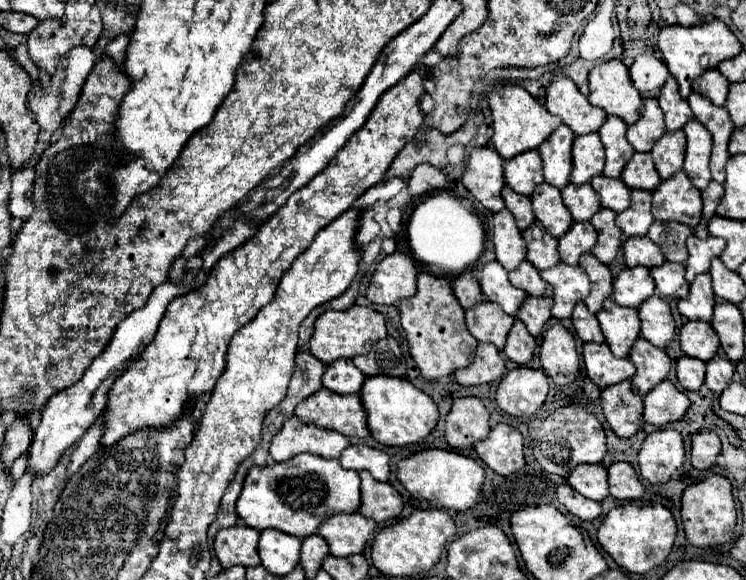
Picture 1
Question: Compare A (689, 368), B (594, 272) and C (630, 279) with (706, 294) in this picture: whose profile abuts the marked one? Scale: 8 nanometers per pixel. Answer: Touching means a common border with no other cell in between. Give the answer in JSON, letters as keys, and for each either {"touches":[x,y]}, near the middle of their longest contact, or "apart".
{"A":"apart","B":"apart","C":"apart"}

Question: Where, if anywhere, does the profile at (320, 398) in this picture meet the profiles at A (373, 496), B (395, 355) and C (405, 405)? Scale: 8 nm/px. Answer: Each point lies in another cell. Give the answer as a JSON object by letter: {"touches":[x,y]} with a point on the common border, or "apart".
{"A":"apart","B":"apart","C":{"touches":[365,413]}}

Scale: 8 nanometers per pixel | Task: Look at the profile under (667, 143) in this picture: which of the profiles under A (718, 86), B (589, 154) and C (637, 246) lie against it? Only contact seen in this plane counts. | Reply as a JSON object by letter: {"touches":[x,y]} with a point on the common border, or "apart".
{"A":"apart","B":"apart","C":"apart"}

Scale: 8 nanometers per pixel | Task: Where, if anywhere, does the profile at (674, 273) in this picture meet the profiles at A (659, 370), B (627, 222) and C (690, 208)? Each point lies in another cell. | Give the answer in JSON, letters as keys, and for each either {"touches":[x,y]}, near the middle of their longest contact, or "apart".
{"A":"apart","B":"apart","C":"apart"}

